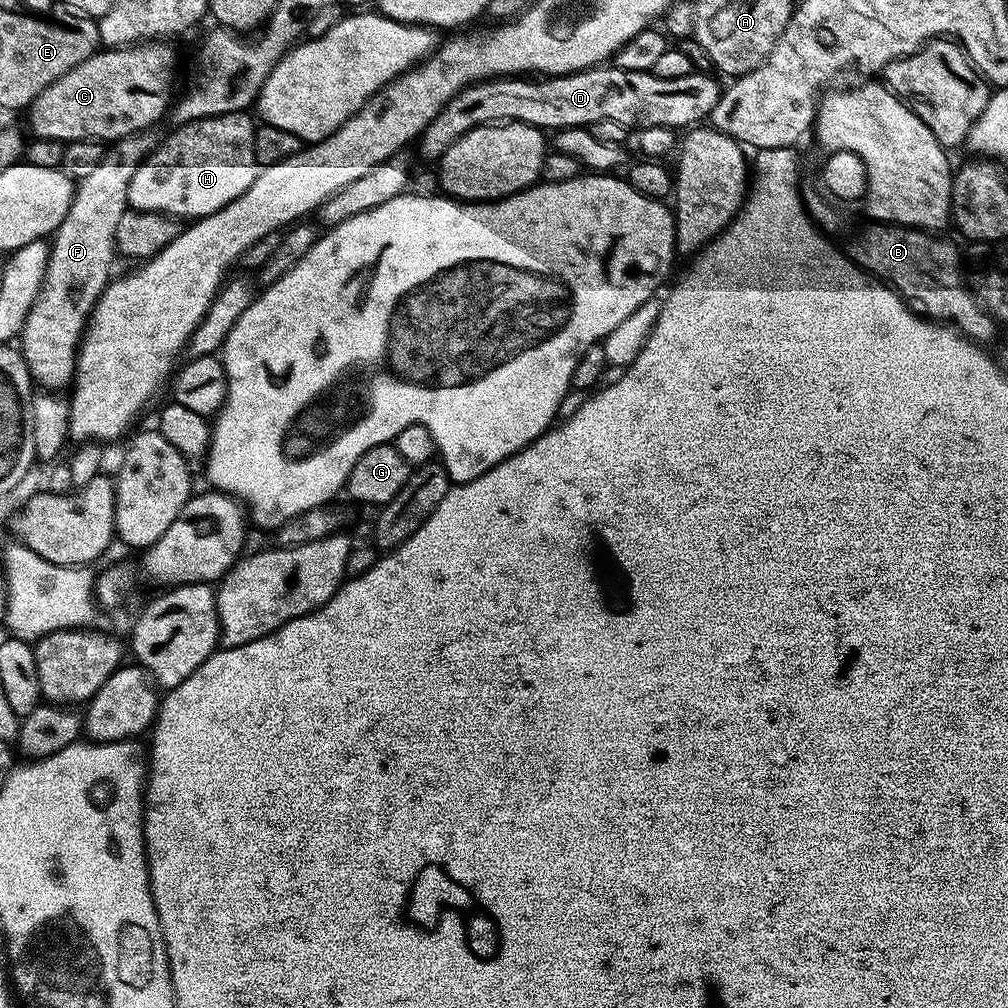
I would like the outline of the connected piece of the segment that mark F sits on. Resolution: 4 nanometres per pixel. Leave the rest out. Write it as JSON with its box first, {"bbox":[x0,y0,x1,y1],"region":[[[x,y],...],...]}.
{"bbox":[18,134,154,390],"region":[[[148,134],[124,136],[115,141],[105,151],[102,162],[94,166],[94,170],[85,172],[76,184],[74,202],[70,202],[70,210],[66,210],[66,218],[62,218],[62,226],[51,237],[48,269],[40,287],[34,306],[30,306],[30,314],[26,314],[26,322],[18,337],[18,348],[22,353],[32,379],[41,389],[64,390],[73,383],[76,374],[76,353],[80,346],[80,337],[84,335],[84,327],[88,324],[88,316],[104,287],[110,283],[112,272],[112,256],[117,255],[115,231],[128,207],[128,191],[130,178],[134,178],[134,170],[152,153],[154,140]]]}

